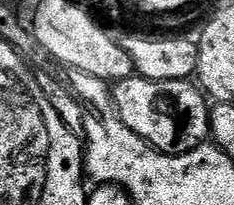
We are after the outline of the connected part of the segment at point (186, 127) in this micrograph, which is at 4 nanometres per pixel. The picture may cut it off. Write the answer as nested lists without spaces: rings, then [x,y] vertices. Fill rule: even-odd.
[[[132,76],[114,83],[113,101],[125,128],[163,154],[184,154],[208,141],[211,106],[208,95],[194,81],[186,78],[149,80]]]

